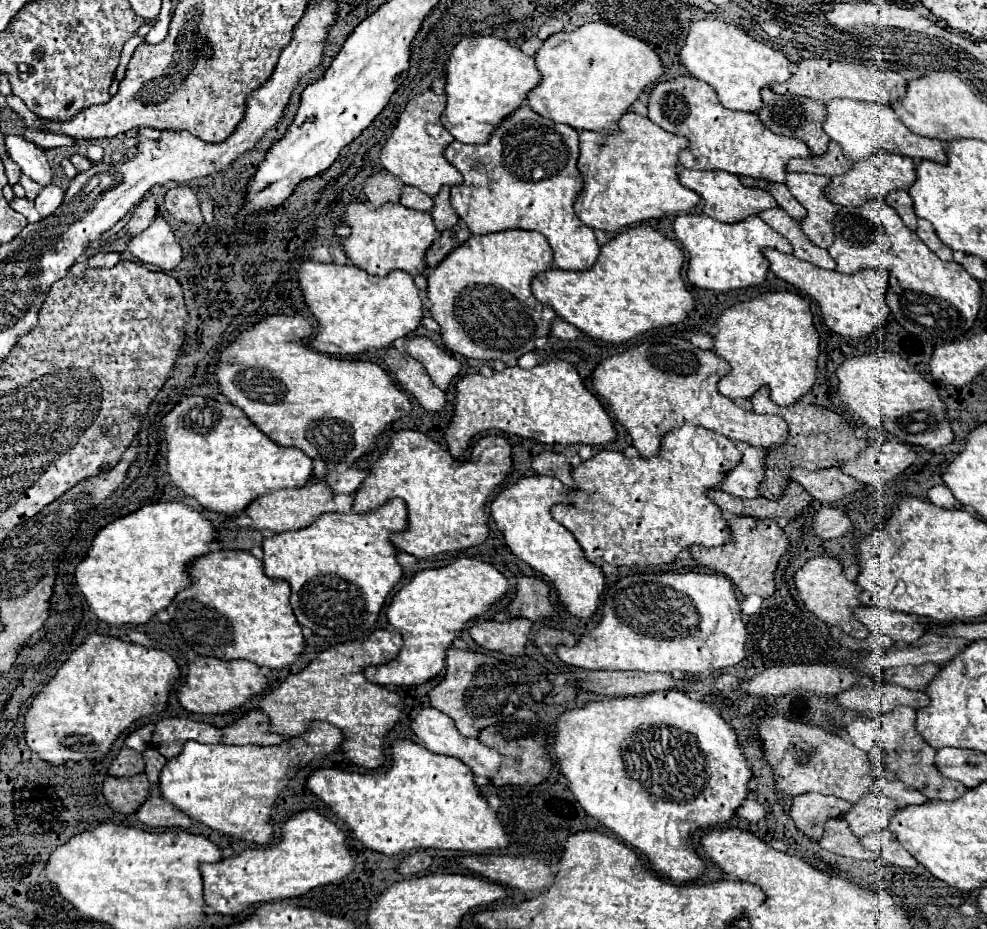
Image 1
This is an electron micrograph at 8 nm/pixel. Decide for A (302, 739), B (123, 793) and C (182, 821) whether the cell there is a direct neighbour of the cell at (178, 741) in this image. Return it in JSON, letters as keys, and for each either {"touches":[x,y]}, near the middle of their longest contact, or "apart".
{"A":{"touches":[195,741]},"B":"apart","C":"apart"}

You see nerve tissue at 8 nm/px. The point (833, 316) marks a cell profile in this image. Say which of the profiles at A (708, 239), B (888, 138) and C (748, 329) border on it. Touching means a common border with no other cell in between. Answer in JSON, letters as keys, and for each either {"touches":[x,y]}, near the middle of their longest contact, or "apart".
{"A":{"touches":[776,250]},"B":"apart","C":{"touches":[806,296]}}

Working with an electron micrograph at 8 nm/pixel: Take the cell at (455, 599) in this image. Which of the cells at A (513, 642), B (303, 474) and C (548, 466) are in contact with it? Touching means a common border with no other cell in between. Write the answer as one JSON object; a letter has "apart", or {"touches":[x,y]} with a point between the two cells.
{"A":{"touches":[474,621]},"B":"apart","C":"apart"}

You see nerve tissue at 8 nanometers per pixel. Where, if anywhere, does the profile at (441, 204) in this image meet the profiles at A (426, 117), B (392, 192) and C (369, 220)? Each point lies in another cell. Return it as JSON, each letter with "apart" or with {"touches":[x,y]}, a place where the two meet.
{"A":{"touches":[440,187]},"B":"apart","C":{"touches":[433,222]}}

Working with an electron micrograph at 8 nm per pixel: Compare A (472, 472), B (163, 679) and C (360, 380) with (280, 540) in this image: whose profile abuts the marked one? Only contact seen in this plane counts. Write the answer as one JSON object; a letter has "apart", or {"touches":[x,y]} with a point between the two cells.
{"A":{"touches":[396,531]},"B":"apart","C":"apart"}

